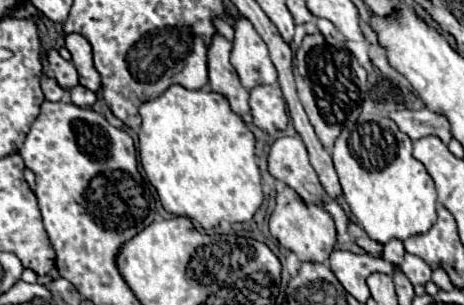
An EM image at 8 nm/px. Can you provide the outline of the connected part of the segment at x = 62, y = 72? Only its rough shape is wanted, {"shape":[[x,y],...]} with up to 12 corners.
{"shape":[[55,49],[49,53],[49,67],[61,89],[79,85],[77,69]]}

